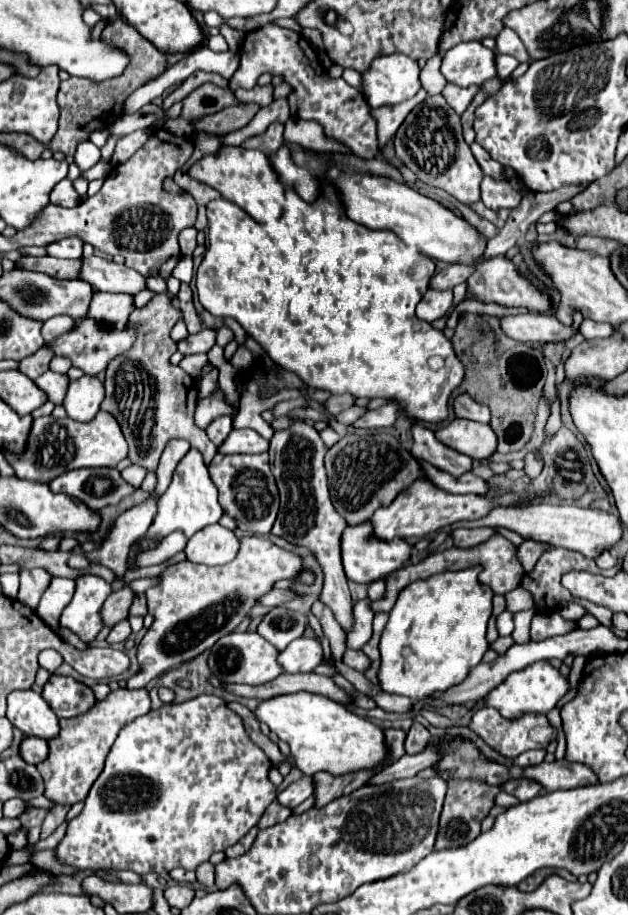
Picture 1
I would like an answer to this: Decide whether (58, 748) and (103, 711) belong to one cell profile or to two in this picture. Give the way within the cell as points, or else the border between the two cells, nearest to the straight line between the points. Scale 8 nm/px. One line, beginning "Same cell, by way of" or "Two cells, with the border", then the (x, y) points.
Same cell, by way of (80, 731)

